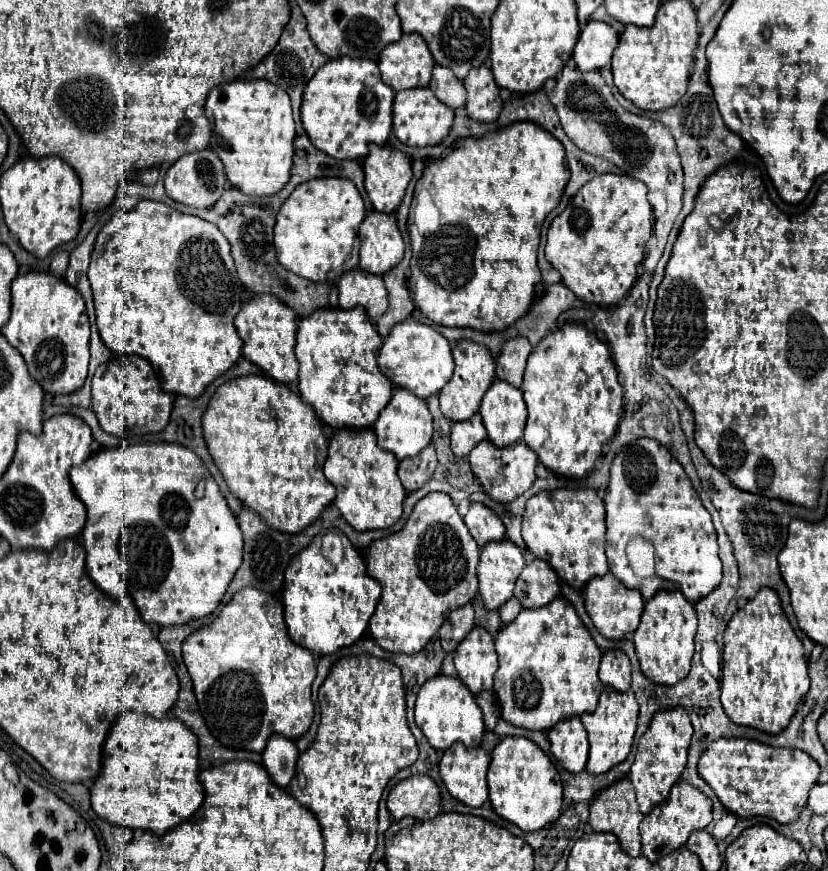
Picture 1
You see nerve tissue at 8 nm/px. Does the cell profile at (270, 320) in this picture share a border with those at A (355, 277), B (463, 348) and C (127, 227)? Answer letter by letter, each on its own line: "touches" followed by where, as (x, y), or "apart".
A: apart
B: apart
C: touches (235, 326)

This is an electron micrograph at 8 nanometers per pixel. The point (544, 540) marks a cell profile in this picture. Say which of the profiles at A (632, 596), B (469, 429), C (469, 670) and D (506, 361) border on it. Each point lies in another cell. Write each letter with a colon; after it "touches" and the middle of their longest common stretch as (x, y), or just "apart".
A: touches (593, 578)
B: apart
C: apart
D: apart

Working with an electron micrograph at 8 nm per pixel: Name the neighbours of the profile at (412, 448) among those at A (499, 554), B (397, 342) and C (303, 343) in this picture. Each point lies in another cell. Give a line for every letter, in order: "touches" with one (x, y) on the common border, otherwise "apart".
A: apart
B: touches (411, 391)
C: touches (384, 407)

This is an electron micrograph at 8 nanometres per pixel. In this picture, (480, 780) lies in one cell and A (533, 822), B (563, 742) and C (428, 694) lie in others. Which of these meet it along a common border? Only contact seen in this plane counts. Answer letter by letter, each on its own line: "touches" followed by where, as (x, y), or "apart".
A: touches (486, 777)
B: apart
C: touches (462, 744)

